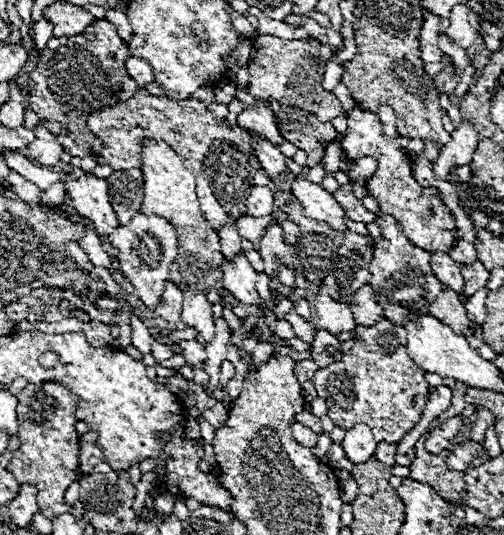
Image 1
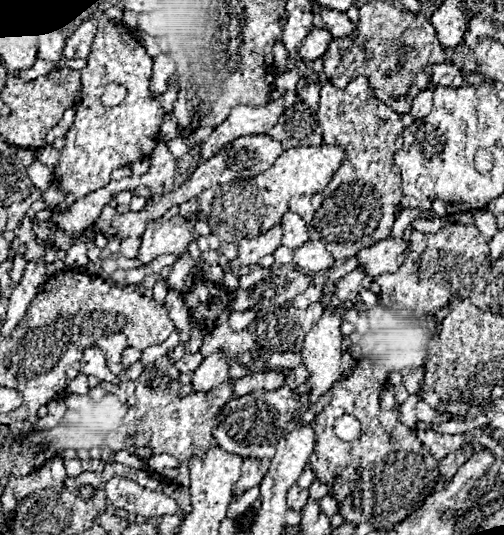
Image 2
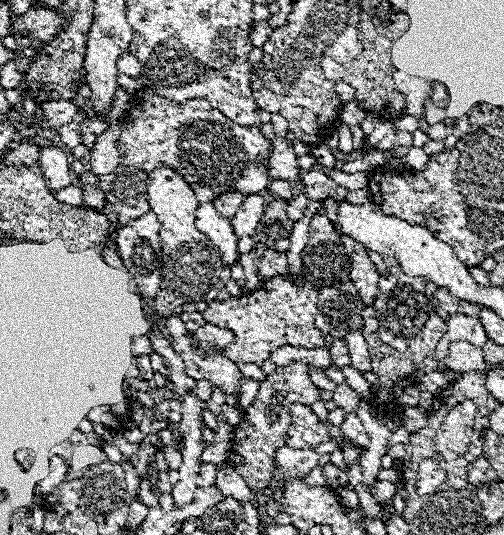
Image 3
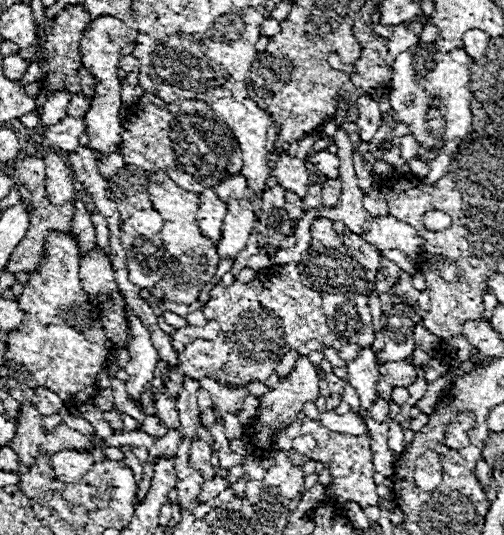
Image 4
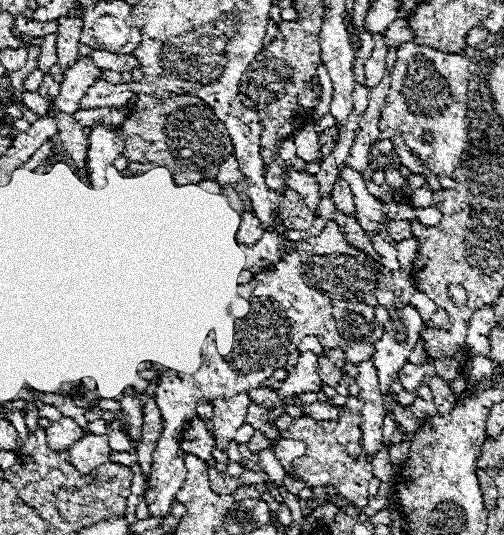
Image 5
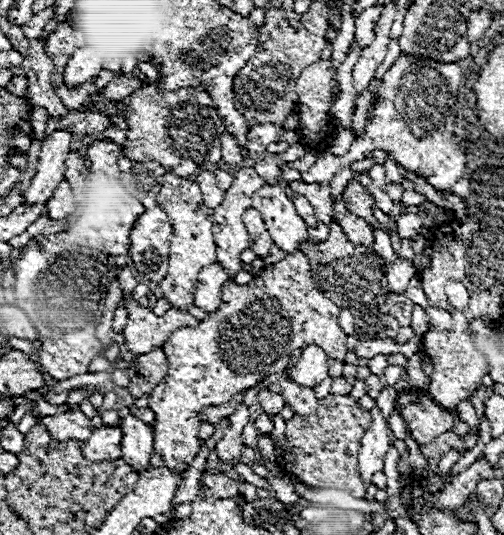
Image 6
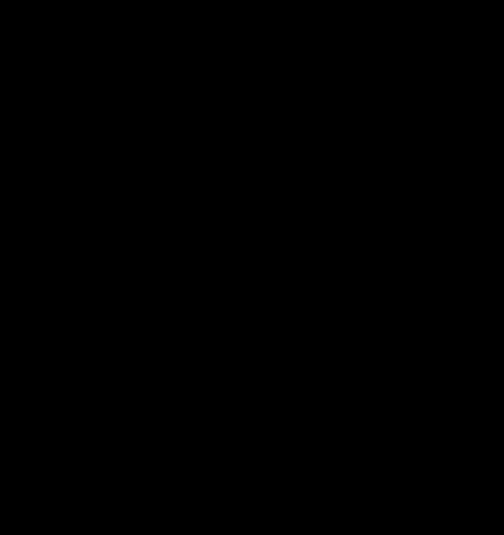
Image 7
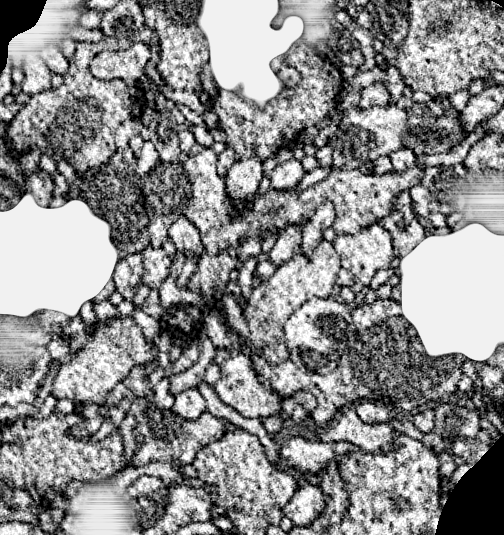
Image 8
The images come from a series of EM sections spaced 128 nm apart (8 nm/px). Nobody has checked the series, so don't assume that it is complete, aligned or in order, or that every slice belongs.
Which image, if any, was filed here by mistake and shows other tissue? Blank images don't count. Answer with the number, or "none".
none

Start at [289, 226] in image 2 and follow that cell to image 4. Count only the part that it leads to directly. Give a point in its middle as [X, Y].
[236, 188]

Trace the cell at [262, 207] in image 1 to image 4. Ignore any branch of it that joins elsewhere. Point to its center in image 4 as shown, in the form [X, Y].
[239, 226]

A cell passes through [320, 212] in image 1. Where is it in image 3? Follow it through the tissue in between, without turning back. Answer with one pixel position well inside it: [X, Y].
[421, 255]

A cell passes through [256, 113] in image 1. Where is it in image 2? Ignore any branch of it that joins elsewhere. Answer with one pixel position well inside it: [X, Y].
[386, 257]

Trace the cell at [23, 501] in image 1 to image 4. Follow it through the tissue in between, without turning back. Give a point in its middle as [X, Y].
[69, 466]

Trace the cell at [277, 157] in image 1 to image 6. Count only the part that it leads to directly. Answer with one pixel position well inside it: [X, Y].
[359, 201]

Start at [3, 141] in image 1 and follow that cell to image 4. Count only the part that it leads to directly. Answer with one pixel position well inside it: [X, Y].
[79, 105]

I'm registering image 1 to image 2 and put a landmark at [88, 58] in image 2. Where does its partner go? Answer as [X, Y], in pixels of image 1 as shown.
[11, 380]

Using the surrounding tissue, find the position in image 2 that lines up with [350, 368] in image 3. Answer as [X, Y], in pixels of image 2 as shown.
[176, 386]

